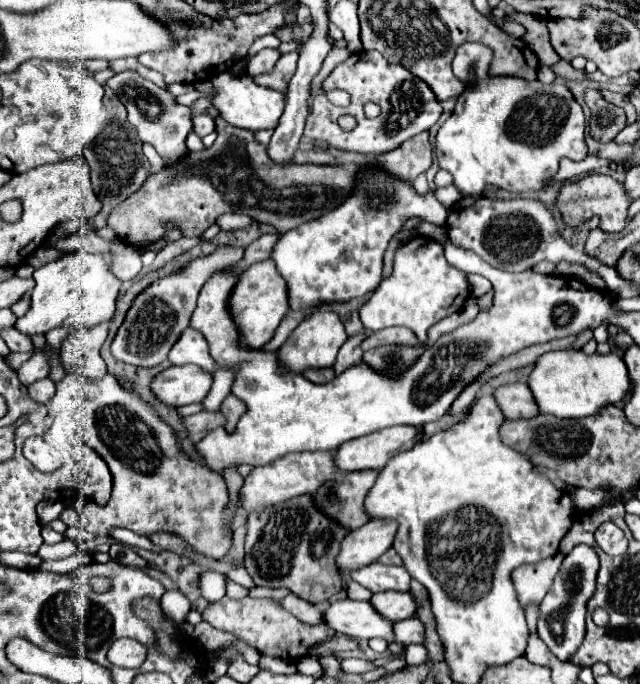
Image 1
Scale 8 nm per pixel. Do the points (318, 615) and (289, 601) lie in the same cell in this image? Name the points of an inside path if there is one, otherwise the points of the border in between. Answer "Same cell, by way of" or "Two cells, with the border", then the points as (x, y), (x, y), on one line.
Same cell, by way of (303, 611)

